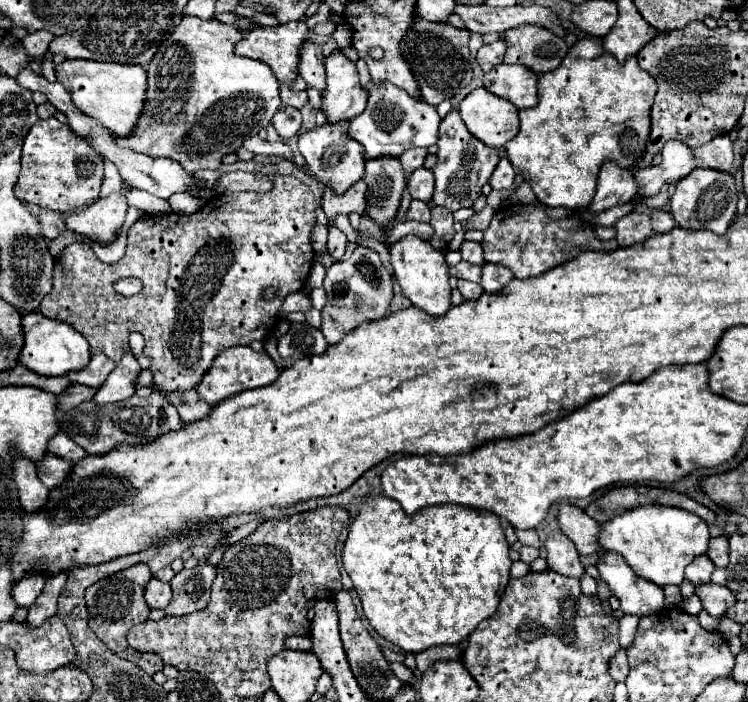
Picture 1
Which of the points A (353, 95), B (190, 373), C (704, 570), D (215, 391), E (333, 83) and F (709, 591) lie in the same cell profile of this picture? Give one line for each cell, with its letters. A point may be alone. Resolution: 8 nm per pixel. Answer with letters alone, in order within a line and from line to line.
A E
B
C
D
F

